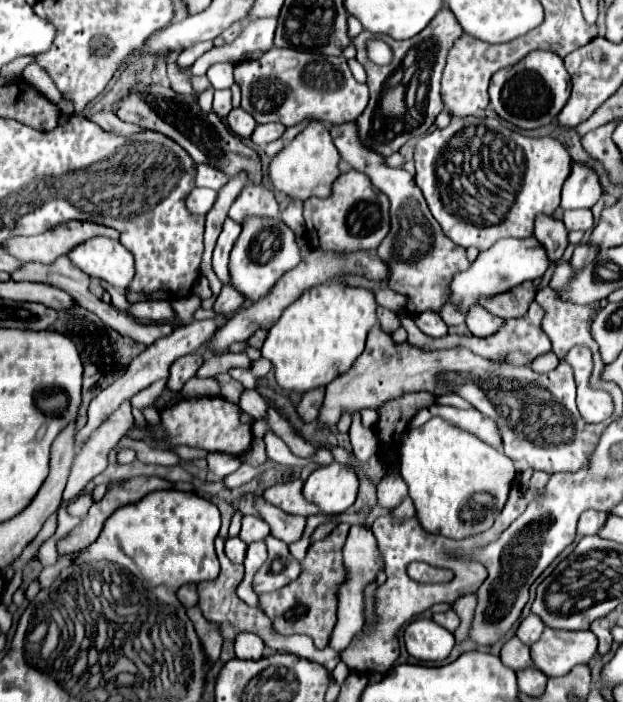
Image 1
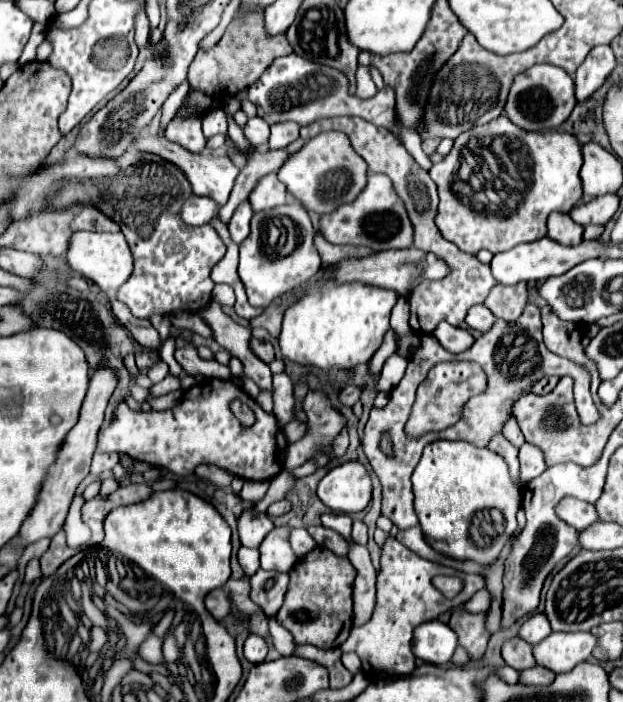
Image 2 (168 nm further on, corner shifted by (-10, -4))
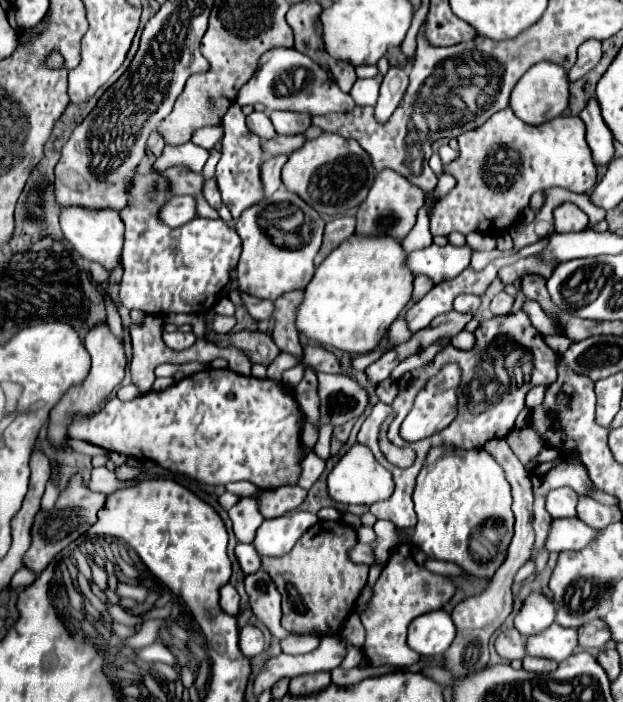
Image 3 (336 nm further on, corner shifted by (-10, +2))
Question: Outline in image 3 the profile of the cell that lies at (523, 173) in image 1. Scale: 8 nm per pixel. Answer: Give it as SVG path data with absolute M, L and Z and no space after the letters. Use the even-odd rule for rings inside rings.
M506 108L490 116L480 128L460 134L458 146L458 158L444 164L444 174L454 176L458 182L446 198L434 204L430 214L430 230L434 236L448 236L452 232L460 232L464 236L470 232L500 236L520 220L522 212L530 206L534 192L558 186L576 194L588 194L596 184L596 166L592 164L592 154L588 152L588 144L584 140L584 122L578 116L558 116L540 126L530 126L518 120L510 108Z

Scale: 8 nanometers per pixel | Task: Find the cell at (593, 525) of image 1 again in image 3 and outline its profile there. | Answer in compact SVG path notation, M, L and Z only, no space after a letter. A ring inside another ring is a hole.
M556 488L546 498L546 510L552 518L574 518L578 496L572 488Z

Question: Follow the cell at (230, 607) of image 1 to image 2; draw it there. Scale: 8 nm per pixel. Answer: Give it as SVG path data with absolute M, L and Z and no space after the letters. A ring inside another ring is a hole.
M230 578L230 580L228 580L228 594L230 594L234 606L236 606L238 610L242 610L244 614L254 616L254 614L260 614L260 612L262 612L262 610L250 600L250 584L248 584L248 578L244 578L244 580L234 580L234 578Z

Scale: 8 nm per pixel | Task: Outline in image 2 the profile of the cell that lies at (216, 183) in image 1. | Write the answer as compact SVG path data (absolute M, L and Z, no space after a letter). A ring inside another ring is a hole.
M142 134L142 136L134 142L134 146L136 146L140 152L156 154L156 156L160 156L160 158L172 162L172 164L178 166L180 170L184 170L184 174L186 174L186 178L188 178L188 182L190 182L190 186L192 186L192 194L212 198L212 200L218 204L218 208L228 202L228 196L230 196L230 192L232 192L232 186L234 186L234 180L236 180L236 176L238 176L238 172L240 172L240 168L236 168L228 156L216 156L216 154L210 154L210 152L204 152L204 154L190 154L190 152L184 150L182 146L168 142L162 134L158 134L158 136Z

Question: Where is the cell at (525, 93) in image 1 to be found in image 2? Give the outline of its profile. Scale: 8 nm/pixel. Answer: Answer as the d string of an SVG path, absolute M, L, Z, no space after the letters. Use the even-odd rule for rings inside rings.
M536 64L524 74L518 74L506 102L506 116L520 126L522 130L554 130L558 128L572 112L576 104L574 96L574 80L558 66L552 64Z

